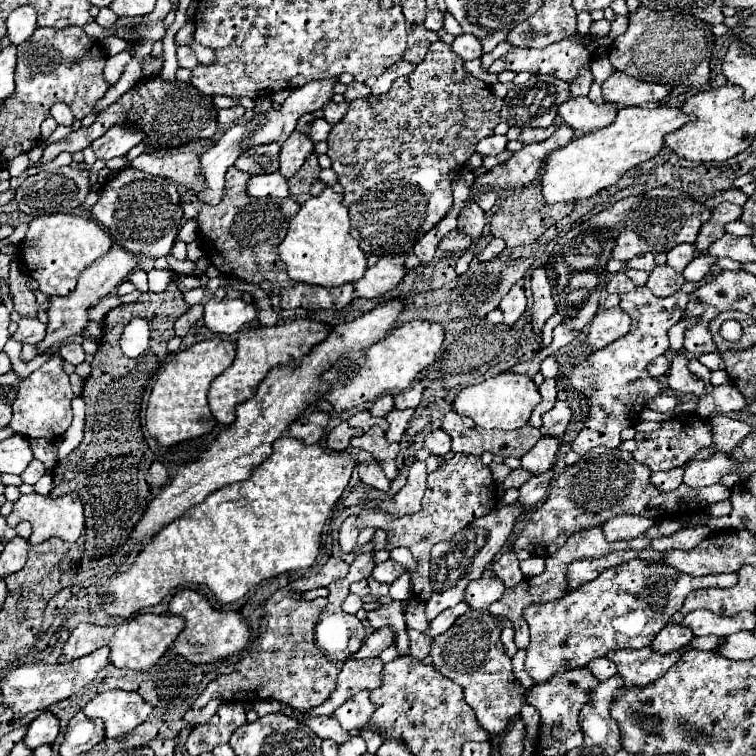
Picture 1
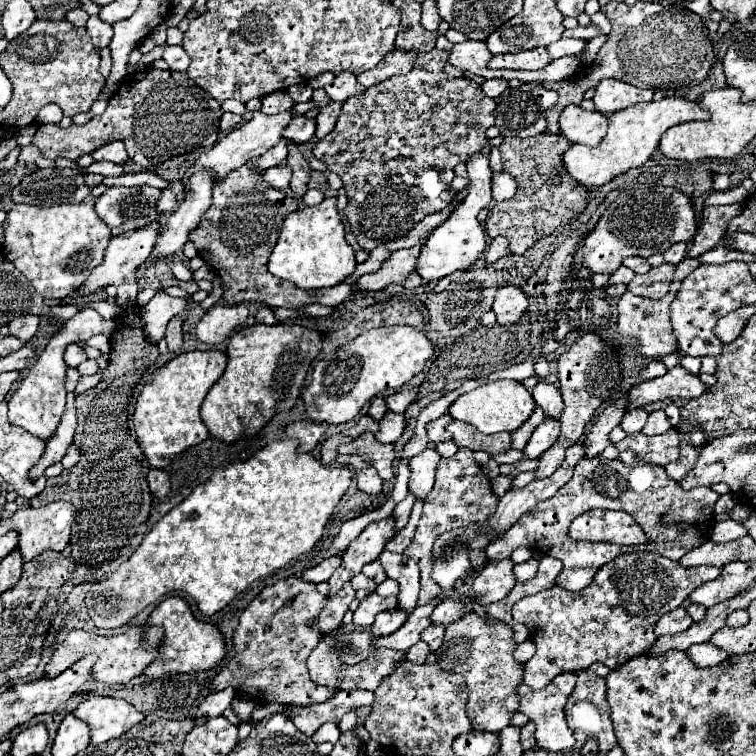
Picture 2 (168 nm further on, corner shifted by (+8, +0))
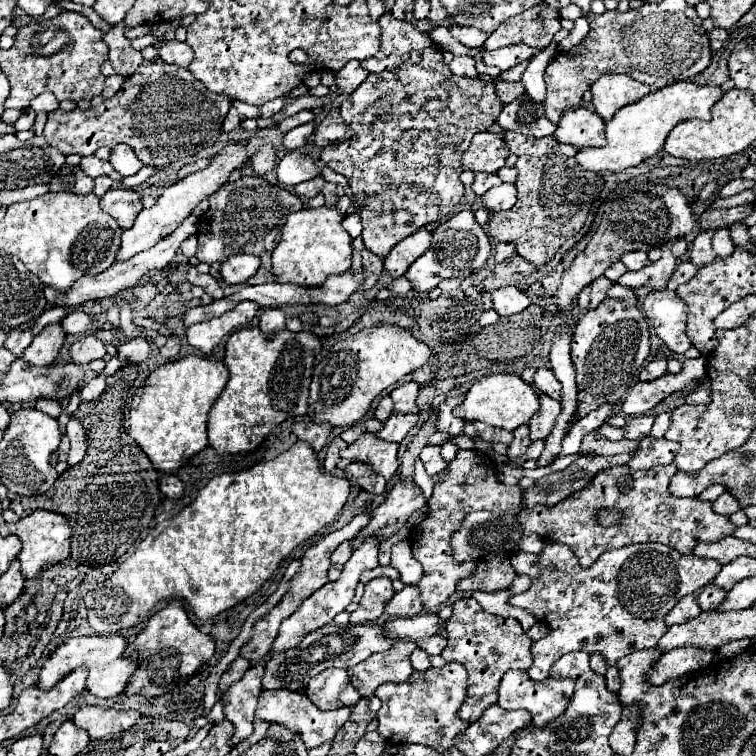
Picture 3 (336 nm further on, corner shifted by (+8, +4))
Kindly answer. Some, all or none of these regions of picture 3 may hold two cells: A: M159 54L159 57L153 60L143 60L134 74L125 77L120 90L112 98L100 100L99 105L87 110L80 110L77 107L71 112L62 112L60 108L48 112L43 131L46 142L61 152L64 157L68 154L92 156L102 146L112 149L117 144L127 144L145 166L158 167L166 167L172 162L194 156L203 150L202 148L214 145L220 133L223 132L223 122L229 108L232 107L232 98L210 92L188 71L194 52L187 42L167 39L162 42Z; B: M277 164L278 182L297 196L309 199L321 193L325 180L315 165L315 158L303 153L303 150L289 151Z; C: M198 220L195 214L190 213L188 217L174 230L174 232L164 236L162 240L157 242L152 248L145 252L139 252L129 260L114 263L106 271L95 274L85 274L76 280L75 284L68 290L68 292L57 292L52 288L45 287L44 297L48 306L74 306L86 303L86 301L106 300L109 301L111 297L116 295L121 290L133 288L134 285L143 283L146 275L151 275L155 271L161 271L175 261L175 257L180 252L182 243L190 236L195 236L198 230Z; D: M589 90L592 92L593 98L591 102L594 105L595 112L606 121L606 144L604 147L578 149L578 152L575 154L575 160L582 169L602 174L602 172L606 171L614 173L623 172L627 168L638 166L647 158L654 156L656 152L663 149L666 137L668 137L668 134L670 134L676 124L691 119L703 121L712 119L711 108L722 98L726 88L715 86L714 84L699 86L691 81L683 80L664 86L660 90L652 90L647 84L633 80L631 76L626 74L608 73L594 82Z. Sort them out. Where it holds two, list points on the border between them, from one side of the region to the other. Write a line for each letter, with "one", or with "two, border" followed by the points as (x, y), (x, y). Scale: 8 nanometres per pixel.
A: two, border (158, 57), (168, 63), (183, 66), (187, 69)
B: two, border (320, 175), (316, 174), (300, 181), (291, 189)
C: one
D: two, border (652, 90), (636, 101), (620, 107), (606, 122)

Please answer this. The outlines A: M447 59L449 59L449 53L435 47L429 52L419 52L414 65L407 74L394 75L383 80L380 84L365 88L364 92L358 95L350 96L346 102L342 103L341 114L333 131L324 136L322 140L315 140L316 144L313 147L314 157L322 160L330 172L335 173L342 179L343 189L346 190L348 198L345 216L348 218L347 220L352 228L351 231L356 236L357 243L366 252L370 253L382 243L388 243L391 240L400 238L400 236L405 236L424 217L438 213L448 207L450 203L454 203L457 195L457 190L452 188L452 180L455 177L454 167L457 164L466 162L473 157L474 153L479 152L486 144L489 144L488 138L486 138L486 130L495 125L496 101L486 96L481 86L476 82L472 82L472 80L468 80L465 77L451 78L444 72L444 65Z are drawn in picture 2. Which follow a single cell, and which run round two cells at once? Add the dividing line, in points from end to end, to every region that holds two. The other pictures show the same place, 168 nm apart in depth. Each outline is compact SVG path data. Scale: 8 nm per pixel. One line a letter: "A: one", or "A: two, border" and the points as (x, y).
A: one

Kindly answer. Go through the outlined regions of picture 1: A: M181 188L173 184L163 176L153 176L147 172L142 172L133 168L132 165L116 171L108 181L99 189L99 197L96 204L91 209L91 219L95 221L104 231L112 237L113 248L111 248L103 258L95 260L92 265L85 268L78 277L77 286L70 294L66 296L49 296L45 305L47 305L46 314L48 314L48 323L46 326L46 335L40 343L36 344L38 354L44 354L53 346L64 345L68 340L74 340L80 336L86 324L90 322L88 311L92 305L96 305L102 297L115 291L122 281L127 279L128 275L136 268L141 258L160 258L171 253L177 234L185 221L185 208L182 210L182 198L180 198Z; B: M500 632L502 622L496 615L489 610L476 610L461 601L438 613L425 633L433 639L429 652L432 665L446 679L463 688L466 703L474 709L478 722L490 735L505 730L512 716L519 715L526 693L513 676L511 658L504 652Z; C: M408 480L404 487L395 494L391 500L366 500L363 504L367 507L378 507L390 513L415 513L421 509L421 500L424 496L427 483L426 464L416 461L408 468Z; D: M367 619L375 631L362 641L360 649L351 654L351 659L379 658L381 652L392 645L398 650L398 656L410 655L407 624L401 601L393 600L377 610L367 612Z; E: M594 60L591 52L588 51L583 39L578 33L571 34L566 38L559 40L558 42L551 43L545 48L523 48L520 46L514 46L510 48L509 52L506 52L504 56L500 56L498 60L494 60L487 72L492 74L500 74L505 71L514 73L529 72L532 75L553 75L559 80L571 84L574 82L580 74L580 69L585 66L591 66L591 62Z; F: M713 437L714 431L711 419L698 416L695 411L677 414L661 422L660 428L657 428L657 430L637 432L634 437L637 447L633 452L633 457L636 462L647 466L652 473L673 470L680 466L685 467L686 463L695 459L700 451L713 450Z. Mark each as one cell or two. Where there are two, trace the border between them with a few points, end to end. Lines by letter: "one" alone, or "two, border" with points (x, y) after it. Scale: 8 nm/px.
A: two, border (113, 245), (119, 245), (139, 258)
B: two, border (471, 608), (462, 613), (433, 639)
C: one
D: two, border (375, 630), (388, 629), (391, 632), (393, 644)
E: one
F: one

